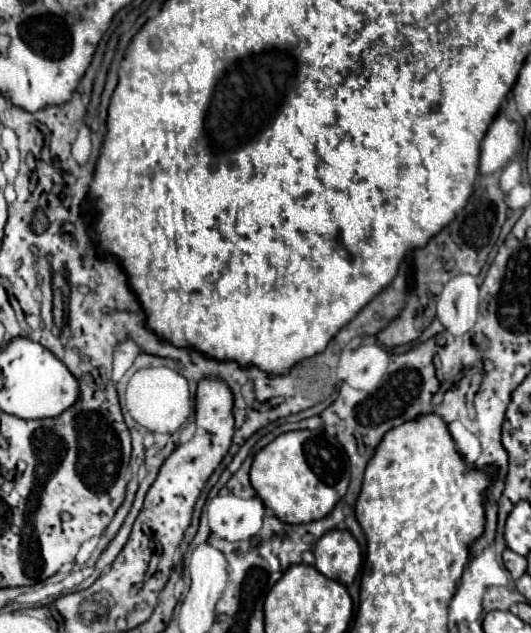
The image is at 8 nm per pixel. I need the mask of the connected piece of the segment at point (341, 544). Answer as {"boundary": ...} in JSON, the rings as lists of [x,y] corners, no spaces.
{"boundary":[[[348,530],[326,532],[312,548],[316,562],[314,566],[326,576],[344,586],[352,584],[360,566],[362,552],[356,538]]]}

